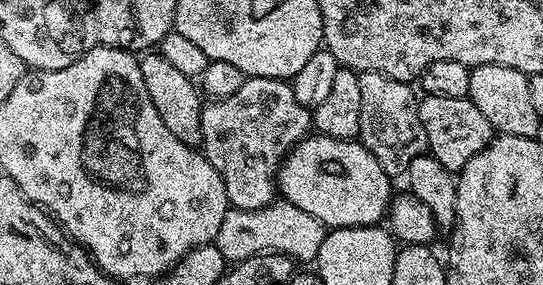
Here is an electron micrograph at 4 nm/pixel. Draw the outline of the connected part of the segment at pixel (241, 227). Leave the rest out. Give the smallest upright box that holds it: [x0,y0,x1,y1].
[213,201,326,263]

